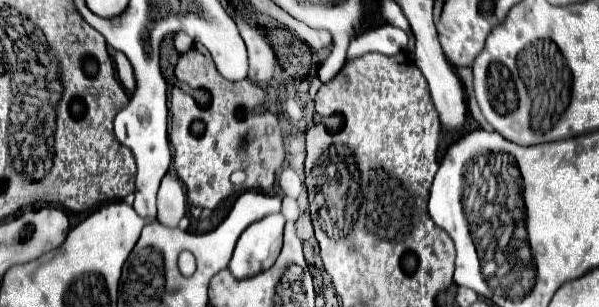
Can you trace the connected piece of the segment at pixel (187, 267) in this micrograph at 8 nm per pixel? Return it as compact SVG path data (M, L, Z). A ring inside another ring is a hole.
M180 253L178 267L180 267L182 275L194 275L194 271L196 271L196 261L194 261L194 255L192 255L192 253Z

